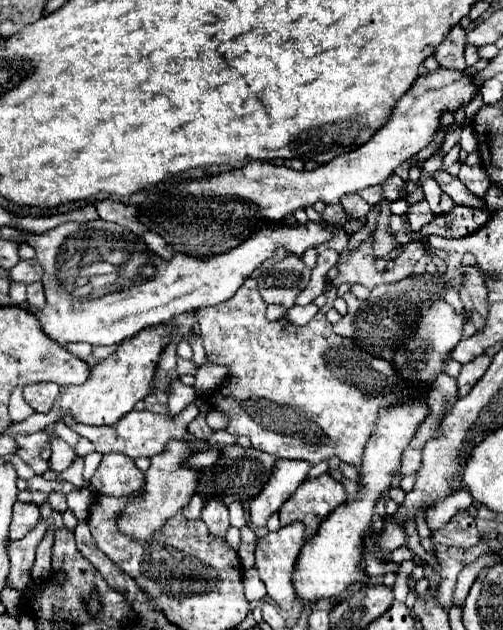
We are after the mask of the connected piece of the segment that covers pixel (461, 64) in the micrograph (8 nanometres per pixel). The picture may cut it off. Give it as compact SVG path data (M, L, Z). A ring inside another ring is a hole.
M457 24L453 26L453 30L449 30L447 38L443 38L443 42L439 44L435 58L443 68L465 70L467 64L463 58L463 50L465 50L465 30Z

